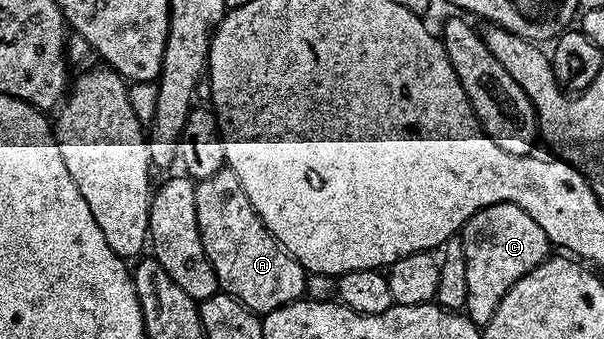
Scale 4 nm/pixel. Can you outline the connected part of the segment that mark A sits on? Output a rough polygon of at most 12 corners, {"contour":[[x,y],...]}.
{"contour":[[229,169],[197,180],[204,253],[227,295],[264,316],[307,271]]}

